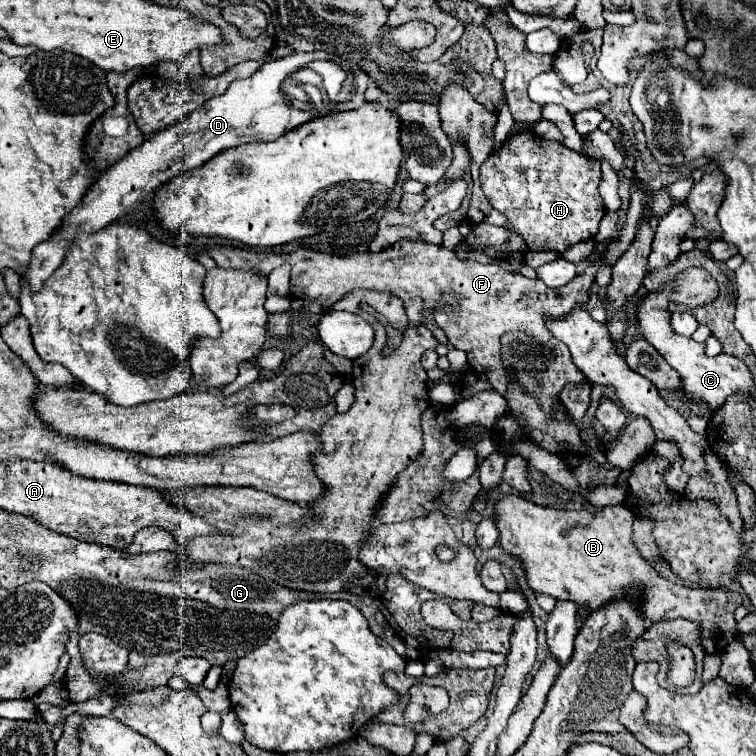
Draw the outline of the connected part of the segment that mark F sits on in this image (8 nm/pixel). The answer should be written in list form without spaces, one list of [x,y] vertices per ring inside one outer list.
[[[631,188],[631,206],[627,210],[627,218],[619,230],[619,236],[607,244],[607,250],[603,254],[597,254],[589,266],[577,274],[569,284],[561,288],[549,288],[537,278],[525,278],[517,272],[509,272],[495,264],[479,264],[472,260],[461,260],[453,250],[447,250],[443,246],[427,244],[423,240],[399,240],[391,248],[371,254],[351,254],[351,256],[331,256],[313,252],[307,248],[301,248],[291,254],[273,254],[273,252],[251,252],[247,248],[235,248],[227,244],[209,244],[209,256],[217,262],[221,268],[241,268],[249,270],[255,268],[257,274],[269,276],[273,268],[279,268],[283,262],[291,266],[291,294],[303,300],[303,308],[313,314],[327,312],[339,298],[343,298],[347,292],[357,288],[367,290],[379,290],[379,292],[391,292],[399,296],[405,304],[407,316],[411,326],[421,324],[421,310],[431,308],[435,312],[435,322],[447,332],[449,342],[467,352],[469,364],[475,372],[481,372],[489,378],[491,386],[499,390],[505,396],[509,372],[501,364],[501,344],[499,338],[505,332],[519,330],[525,332],[525,336],[537,340],[545,348],[555,348],[557,358],[553,362],[545,362],[541,354],[525,354],[519,356],[515,362],[517,376],[521,384],[533,392],[543,406],[545,412],[551,410],[553,402],[559,398],[559,392],[565,384],[573,382],[585,382],[585,376],[581,370],[571,362],[569,348],[557,341],[557,338],[545,328],[545,316],[565,316],[567,310],[573,310],[577,304],[587,302],[589,288],[595,280],[595,274],[601,270],[601,266],[613,266],[625,250],[631,246],[633,238],[639,232],[643,218],[657,218],[667,214],[673,208],[673,200],[669,194],[669,188],[657,190],[657,192],[645,192],[641,188]]]

